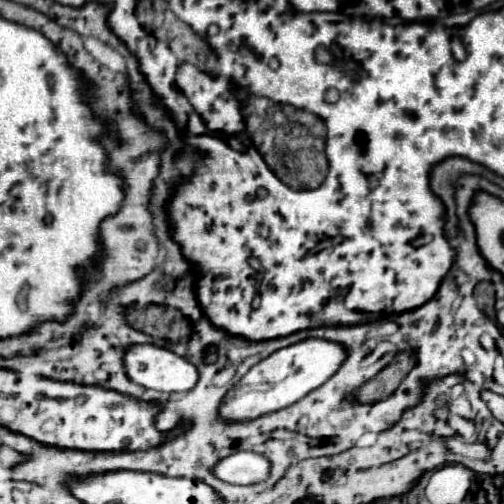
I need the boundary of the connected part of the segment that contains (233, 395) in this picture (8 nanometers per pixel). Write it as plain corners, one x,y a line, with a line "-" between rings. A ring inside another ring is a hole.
307,338
287,348
281,348
271,356
267,356
265,360
261,360
259,364
255,364
239,380
239,384
227,392
225,404
221,404
219,414
225,420
253,420
261,414
291,406
305,394
327,382
341,368
345,358
347,358
347,348
343,344
321,338

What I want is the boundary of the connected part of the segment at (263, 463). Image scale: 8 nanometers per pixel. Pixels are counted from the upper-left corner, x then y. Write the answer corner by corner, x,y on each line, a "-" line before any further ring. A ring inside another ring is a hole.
239,450
213,466
213,474
229,484
255,484
269,476
269,460
261,454

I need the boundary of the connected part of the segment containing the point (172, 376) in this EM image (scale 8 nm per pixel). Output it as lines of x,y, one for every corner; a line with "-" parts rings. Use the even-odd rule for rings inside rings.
133,344
129,346
125,352
123,352
123,370
127,374
129,380
133,380
135,384
139,386
145,386
145,388
153,388
153,390
159,390
159,392
185,392
185,390
191,390
197,380
199,380
199,374
197,374
197,368
187,362
185,358
177,356
175,352
167,350
167,348
159,348
155,344

